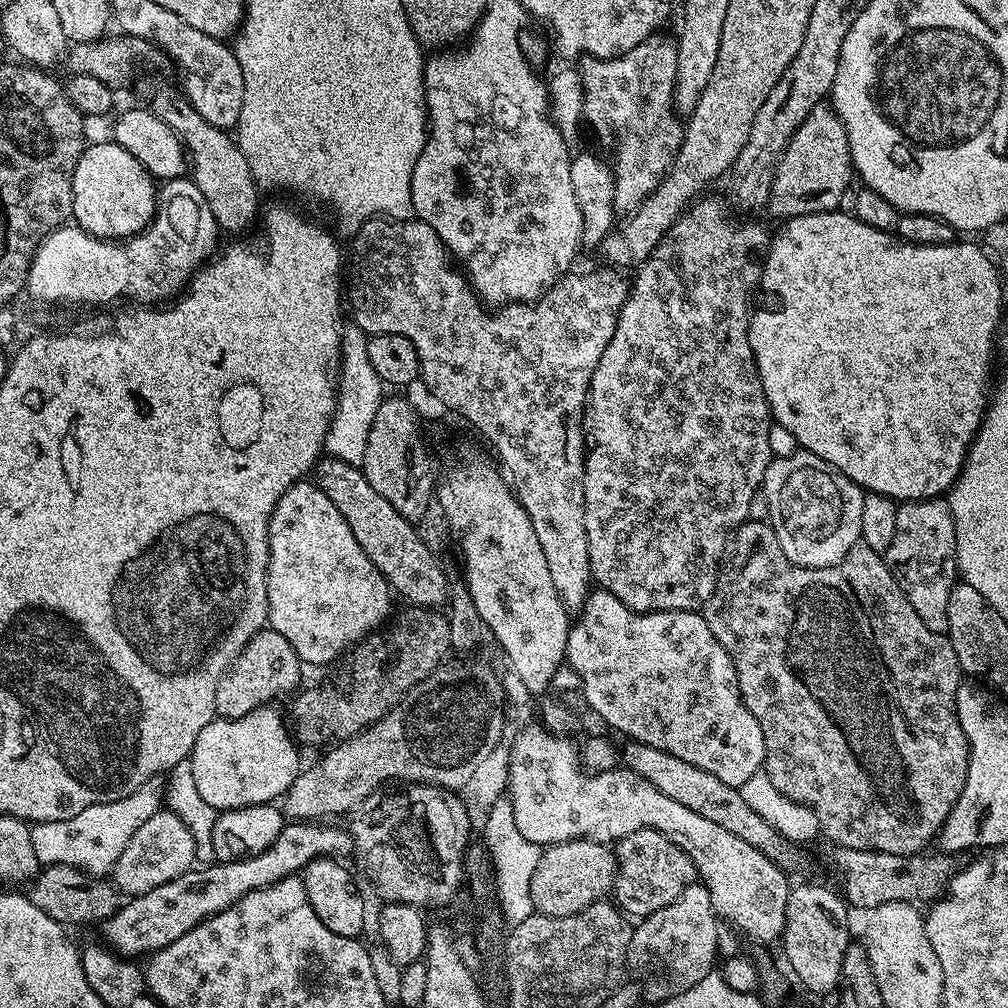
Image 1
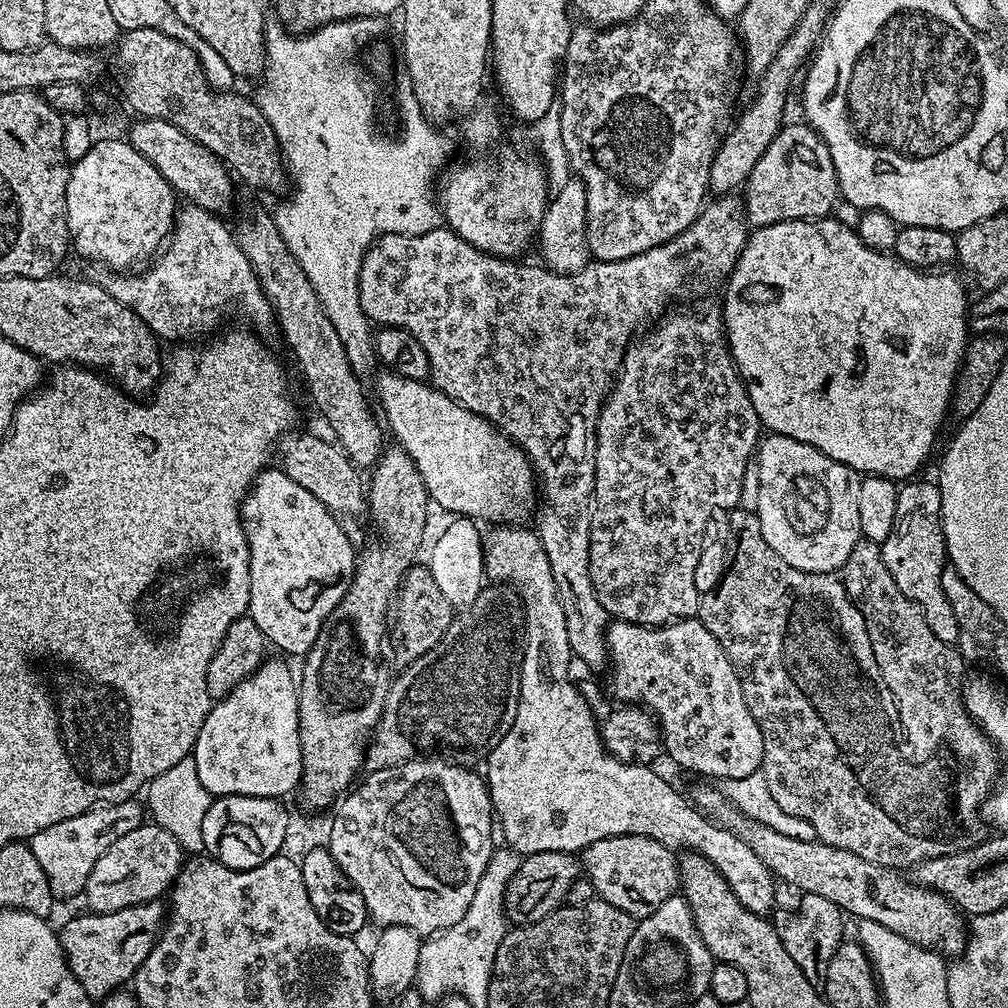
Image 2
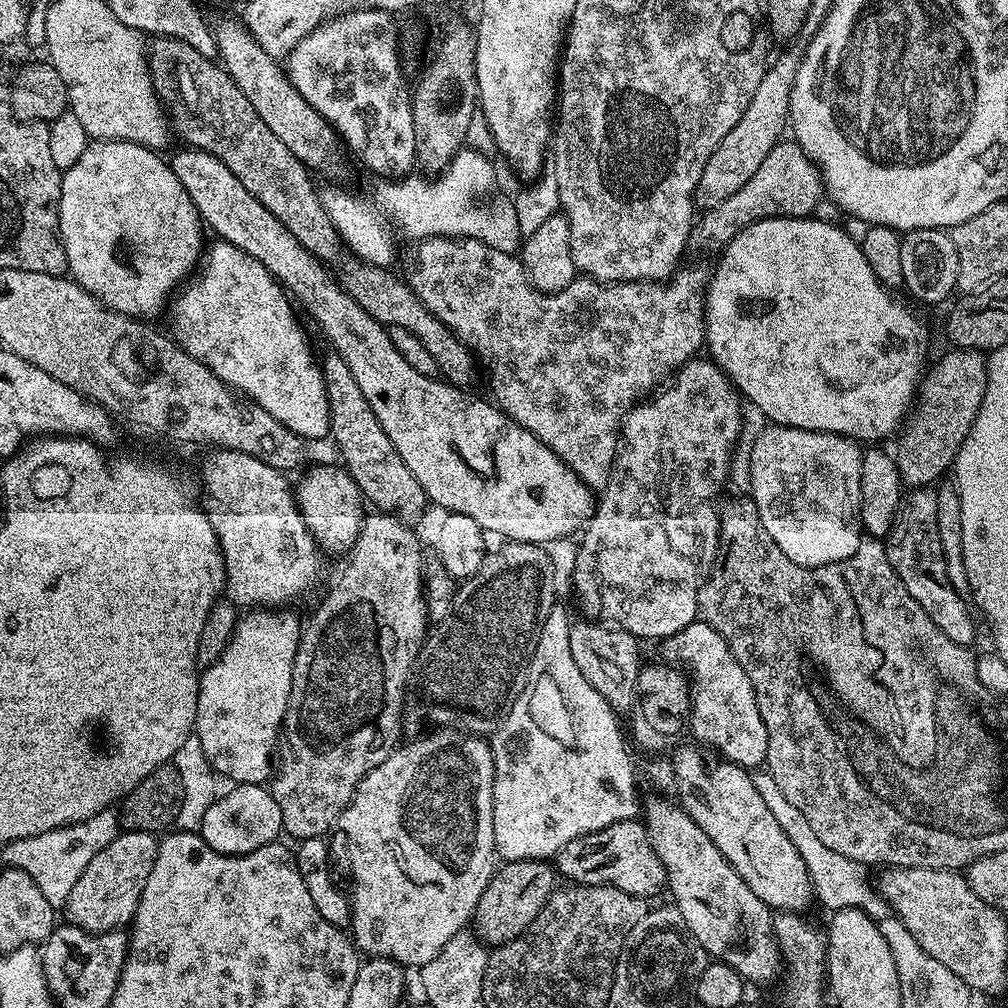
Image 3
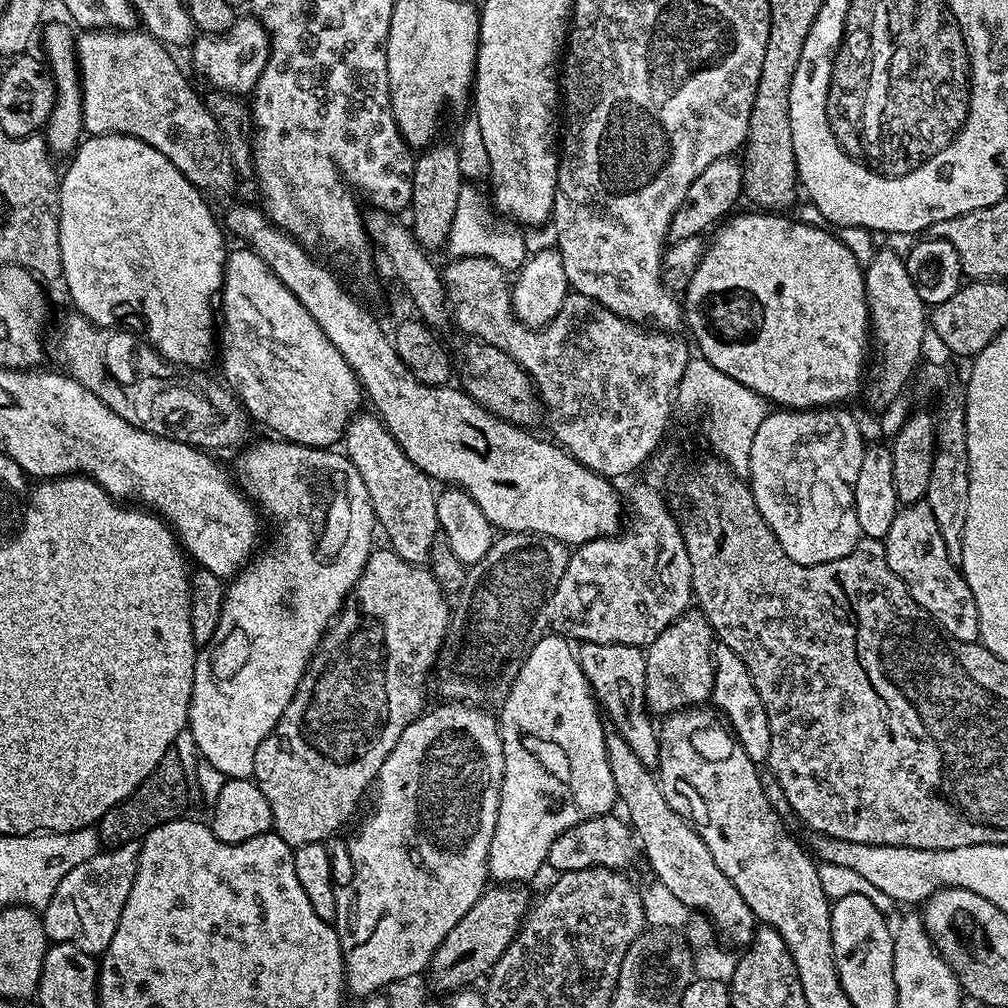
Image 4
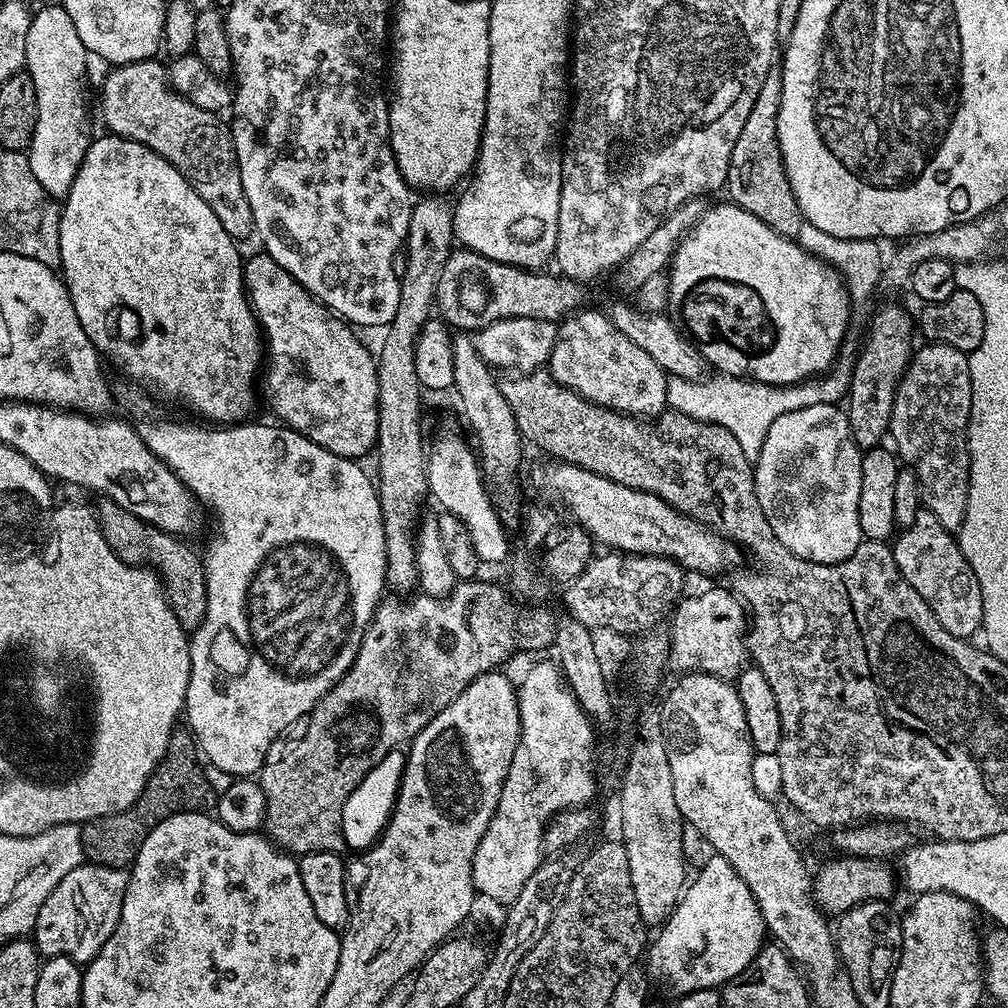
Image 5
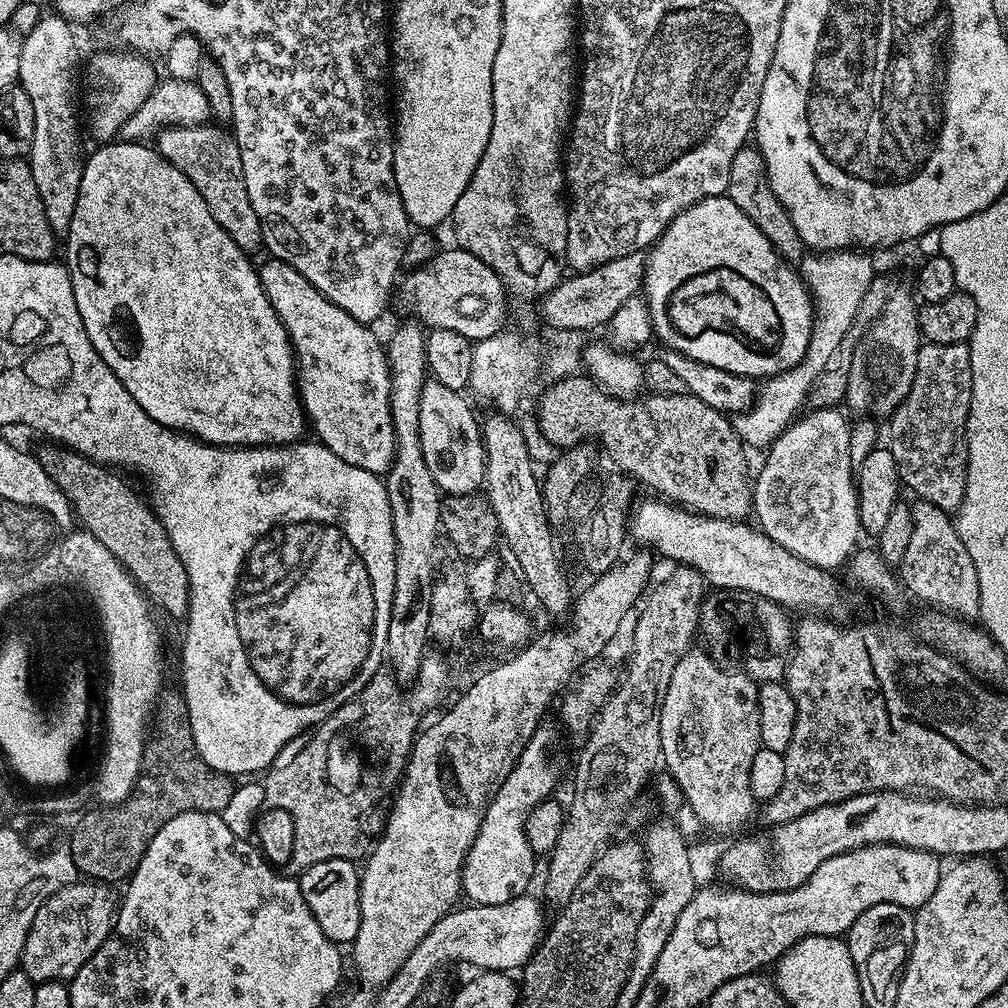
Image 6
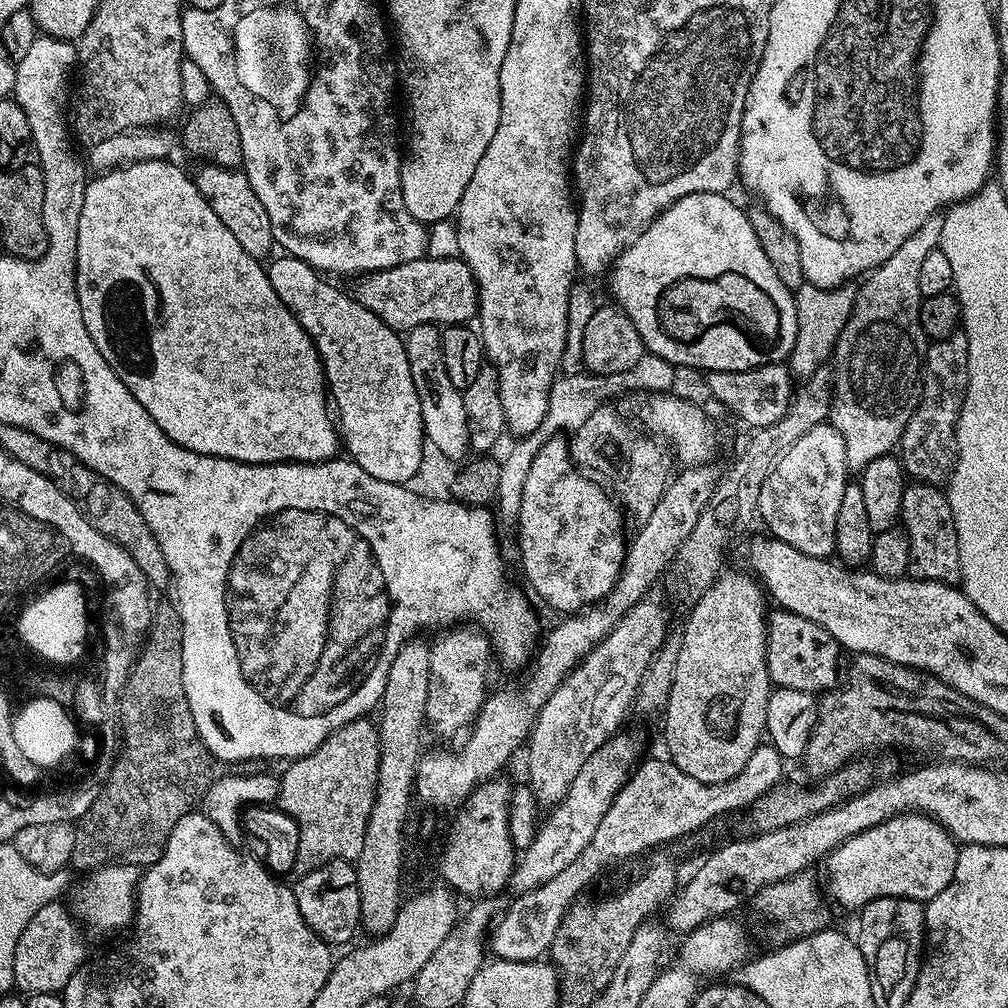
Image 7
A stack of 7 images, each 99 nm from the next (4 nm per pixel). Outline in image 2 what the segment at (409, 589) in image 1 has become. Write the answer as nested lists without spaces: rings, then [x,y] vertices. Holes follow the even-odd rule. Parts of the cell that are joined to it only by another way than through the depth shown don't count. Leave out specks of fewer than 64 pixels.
[[[285,432],[278,441],[279,467],[294,478],[298,486],[310,490],[310,494],[314,494],[314,498],[318,498],[318,502],[325,504],[333,514],[345,512],[348,516],[356,516],[366,508],[366,484],[360,481],[361,469],[331,439],[328,440],[312,432]]]

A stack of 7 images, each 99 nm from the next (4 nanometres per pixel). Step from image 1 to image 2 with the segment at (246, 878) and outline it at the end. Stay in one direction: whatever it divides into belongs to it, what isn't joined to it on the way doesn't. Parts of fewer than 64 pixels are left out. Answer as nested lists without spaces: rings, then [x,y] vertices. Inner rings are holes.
[[[160,900],[138,906],[126,906],[117,912],[92,912],[76,916],[59,929],[60,945],[68,960],[68,969],[86,990],[88,997],[99,1002],[109,993],[123,989],[146,962],[146,954],[156,945],[166,923],[166,908]]]

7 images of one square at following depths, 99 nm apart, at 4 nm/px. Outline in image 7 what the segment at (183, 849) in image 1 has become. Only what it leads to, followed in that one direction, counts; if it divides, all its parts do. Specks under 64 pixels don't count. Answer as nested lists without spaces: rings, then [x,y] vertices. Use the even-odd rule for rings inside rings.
[[[60,902],[42,906],[42,910],[30,918],[26,930],[22,930],[22,938],[18,938],[18,947],[14,950],[14,985],[17,989],[21,988],[21,993],[63,993],[72,975],[85,963],[84,940],[79,932],[81,929],[73,913],[65,905],[64,908]]]

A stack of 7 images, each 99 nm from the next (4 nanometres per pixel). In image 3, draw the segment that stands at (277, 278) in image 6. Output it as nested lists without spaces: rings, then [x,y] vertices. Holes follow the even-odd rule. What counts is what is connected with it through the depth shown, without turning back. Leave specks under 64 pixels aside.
[[[217,239],[215,243],[207,245],[198,271],[179,289],[174,302],[169,303],[167,331],[174,334],[176,343],[183,352],[190,354],[190,358],[205,364],[223,384],[237,393],[245,392],[252,404],[262,406],[270,418],[278,418],[286,430],[294,430],[294,434],[306,442],[327,437],[332,415],[326,382],[318,356],[316,360],[308,345],[308,336],[292,309],[289,293],[272,277],[270,270],[258,262],[258,258],[250,258],[246,250],[238,250],[238,246],[230,246],[225,240]]]

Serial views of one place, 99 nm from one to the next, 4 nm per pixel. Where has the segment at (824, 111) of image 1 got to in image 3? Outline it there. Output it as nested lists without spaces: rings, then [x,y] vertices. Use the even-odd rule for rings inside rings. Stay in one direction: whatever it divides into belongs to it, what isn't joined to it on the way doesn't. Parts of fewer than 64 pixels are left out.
[[[781,139],[774,146],[774,150],[770,150],[770,154],[766,154],[766,158],[762,162],[762,166],[758,166],[757,172],[750,178],[750,182],[746,182],[746,186],[742,186],[742,190],[738,190],[738,194],[734,194],[730,198],[726,198],[726,202],[722,202],[722,206],[714,206],[707,209],[703,213],[704,216],[693,223],[690,234],[688,235],[687,251],[697,252],[697,257],[708,258],[713,254],[723,252],[732,239],[742,230],[746,230],[746,226],[750,226],[759,220],[769,220],[770,218],[782,218],[783,216],[802,216],[811,217],[812,212],[820,204],[820,196],[825,195],[824,181],[822,173],[816,167],[814,161],[800,149],[795,139]]]

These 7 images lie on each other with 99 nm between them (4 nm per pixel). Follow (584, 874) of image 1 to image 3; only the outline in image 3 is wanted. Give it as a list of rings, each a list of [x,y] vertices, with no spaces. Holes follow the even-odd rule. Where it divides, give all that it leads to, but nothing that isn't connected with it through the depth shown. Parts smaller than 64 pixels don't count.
[[[510,860],[492,873],[492,881],[482,890],[474,917],[474,932],[488,946],[499,946],[521,936],[538,918],[557,887],[557,873],[543,860]]]

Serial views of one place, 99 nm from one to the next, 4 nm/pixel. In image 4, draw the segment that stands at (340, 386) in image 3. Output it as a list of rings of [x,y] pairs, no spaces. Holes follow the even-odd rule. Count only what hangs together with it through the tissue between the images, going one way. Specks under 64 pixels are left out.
[[[357,414],[348,423],[342,437],[342,451],[354,470],[362,474],[362,482],[366,482],[366,494],[370,494],[377,525],[382,532],[384,528],[392,551],[406,562],[427,565],[430,546],[434,546],[434,538],[441,531],[436,505],[437,485],[406,458],[379,416],[364,415]]]

